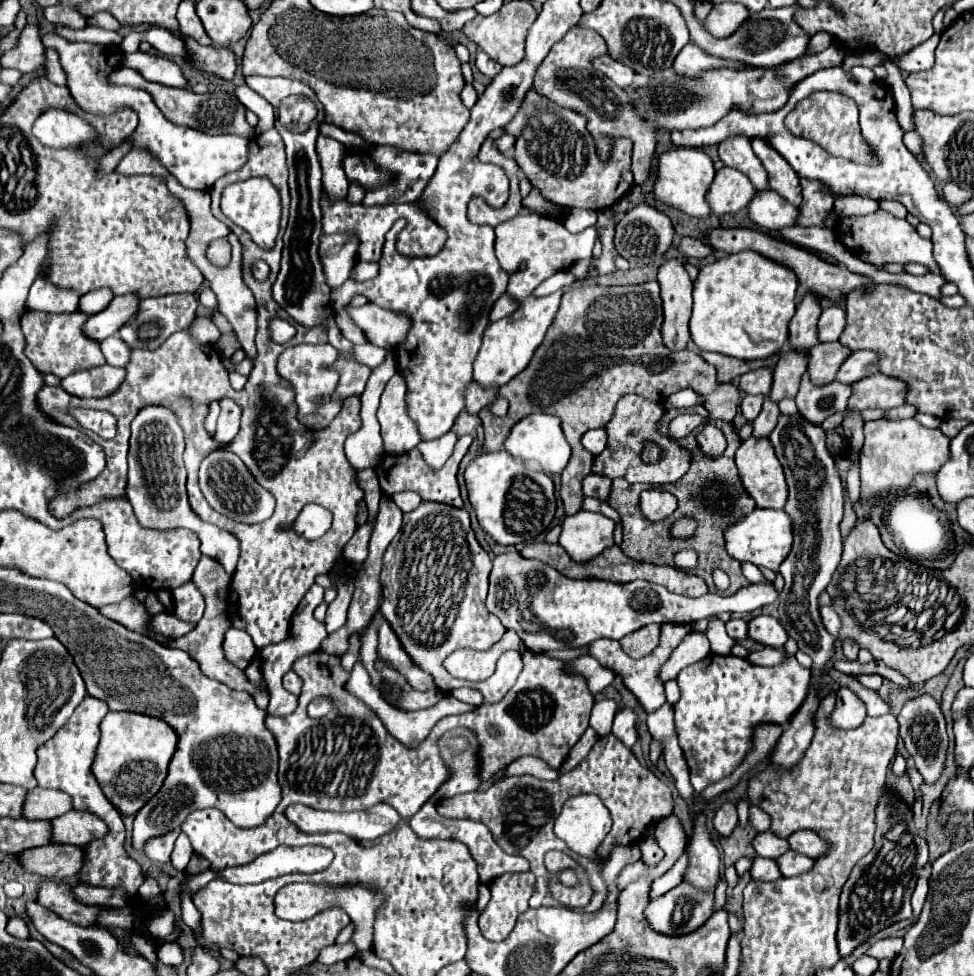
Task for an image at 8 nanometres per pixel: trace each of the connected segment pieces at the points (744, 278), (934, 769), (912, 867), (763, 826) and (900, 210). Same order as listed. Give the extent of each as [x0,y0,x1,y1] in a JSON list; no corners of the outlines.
[[690,252,796,360],[898,696,948,784],[836,786,928,958],[748,806,770,832],[878,200,906,218]]

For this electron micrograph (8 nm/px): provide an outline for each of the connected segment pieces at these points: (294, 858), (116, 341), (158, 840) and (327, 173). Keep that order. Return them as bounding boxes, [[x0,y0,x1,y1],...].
[[222,846,334,884],[100,336,130,366],[144,828,180,862],[318,136,349,200]]

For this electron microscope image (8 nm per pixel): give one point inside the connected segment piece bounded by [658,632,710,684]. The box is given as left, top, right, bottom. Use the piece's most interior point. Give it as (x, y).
(694, 647)

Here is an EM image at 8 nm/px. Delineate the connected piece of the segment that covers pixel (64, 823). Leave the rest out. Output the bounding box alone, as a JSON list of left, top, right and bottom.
[50,810,106,846]

